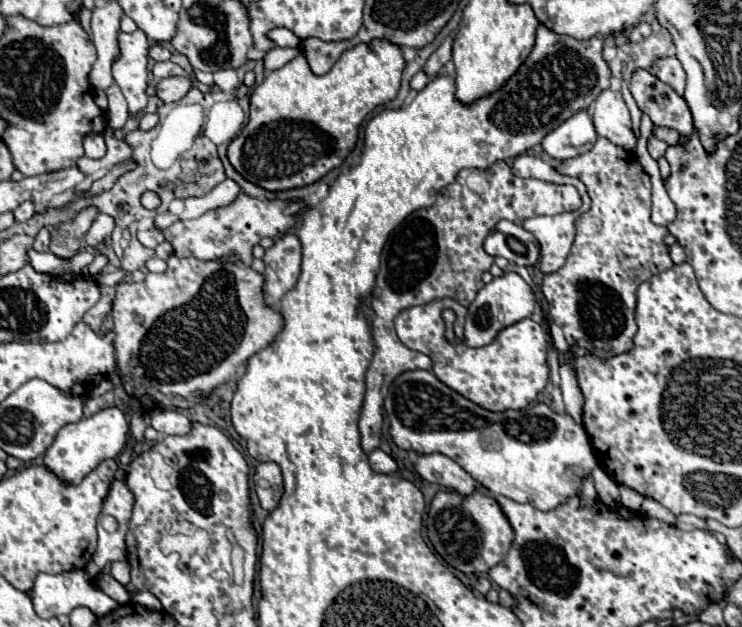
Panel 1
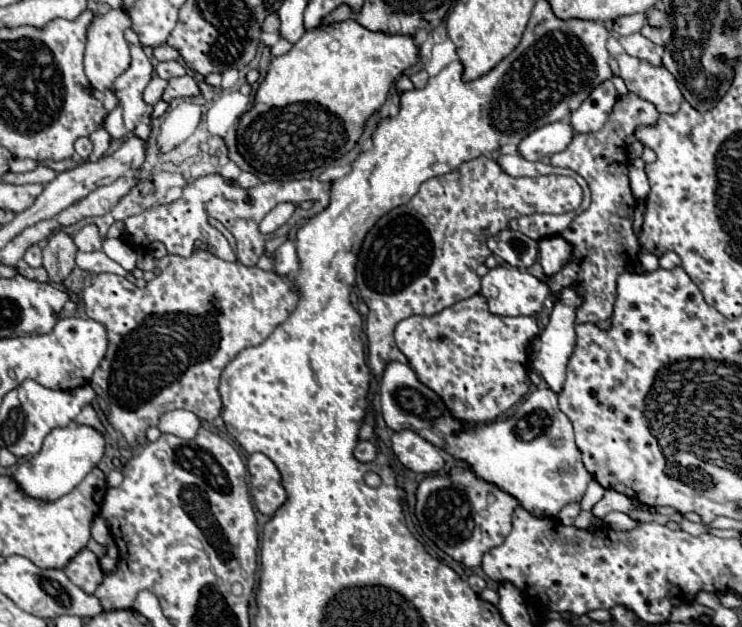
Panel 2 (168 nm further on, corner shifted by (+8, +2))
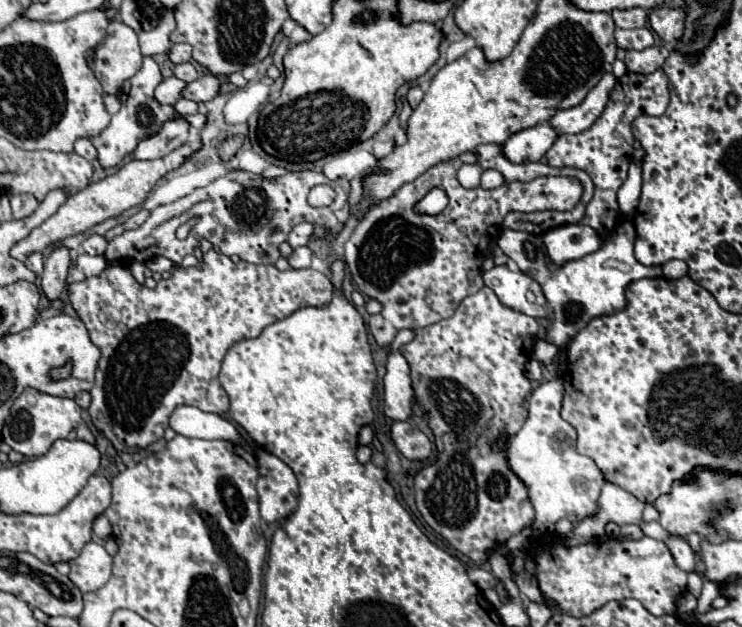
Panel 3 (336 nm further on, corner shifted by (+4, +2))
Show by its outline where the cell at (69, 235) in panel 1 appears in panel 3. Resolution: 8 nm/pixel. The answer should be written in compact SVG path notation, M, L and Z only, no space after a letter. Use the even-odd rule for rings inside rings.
M65 247L53 249L53 253L45 261L45 269L41 273L41 289L49 301L59 299L61 291L65 289L67 269L71 265L69 251Z

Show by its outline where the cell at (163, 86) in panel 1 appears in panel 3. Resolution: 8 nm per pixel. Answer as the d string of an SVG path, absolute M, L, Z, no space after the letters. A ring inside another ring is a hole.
M207 73L203 77L199 77L197 81L189 83L185 89L183 89L183 97L185 99L191 99L191 101L211 101L213 97L219 95L219 89L221 89L221 83L215 75Z

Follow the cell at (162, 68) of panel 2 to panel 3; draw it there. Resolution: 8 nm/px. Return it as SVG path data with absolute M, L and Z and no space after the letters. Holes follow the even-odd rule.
M181 63L181 65L175 65L175 77L177 79L183 79L183 81L187 81L187 83L191 83L191 81L195 81L197 79L197 71L195 71L195 67L191 65L191 63Z

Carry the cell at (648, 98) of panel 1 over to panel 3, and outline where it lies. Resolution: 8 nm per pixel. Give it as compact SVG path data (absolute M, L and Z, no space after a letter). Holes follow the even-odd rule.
M653 45L643 51L627 51L625 65L633 73L653 73L653 69L661 67L669 57L669 49L663 45Z

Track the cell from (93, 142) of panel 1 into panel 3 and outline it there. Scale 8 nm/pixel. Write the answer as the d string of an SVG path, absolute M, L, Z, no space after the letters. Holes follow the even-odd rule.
M77 139L75 141L75 149L73 149L77 155L85 157L87 161L93 161L97 157L97 149L93 147L91 139Z

